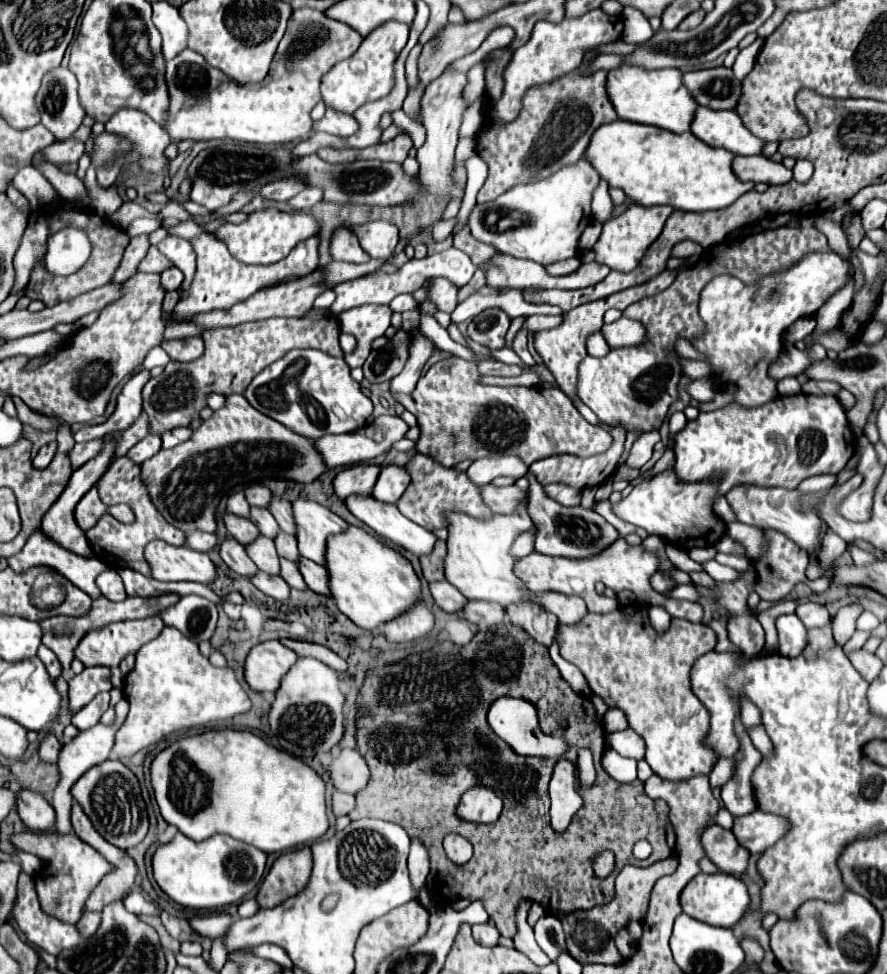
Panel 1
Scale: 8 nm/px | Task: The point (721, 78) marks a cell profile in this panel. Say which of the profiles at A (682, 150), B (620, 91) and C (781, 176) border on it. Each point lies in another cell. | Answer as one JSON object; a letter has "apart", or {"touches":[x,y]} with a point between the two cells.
{"A":"apart","B":{"touches":[689,90]},"C":"apart"}

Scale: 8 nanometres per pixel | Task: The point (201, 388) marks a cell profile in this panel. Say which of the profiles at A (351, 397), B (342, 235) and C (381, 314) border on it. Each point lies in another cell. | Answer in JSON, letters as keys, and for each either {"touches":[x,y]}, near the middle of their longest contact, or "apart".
{"A":{"touches":[288,352]},"B":"apart","C":{"touches":[339,324]}}

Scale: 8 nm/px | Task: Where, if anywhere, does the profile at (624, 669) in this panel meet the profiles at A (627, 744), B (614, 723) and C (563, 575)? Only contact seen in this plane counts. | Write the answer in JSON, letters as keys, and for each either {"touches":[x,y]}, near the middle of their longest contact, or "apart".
{"A":{"touches":[642,738]},"B":{"touches":[623,713]},"C":{"touches":[603,613]}}

